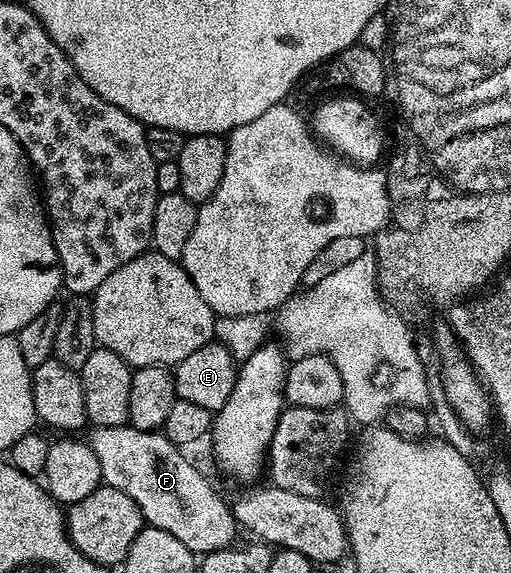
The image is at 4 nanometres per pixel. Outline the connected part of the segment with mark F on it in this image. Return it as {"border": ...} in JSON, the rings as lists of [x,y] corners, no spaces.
{"border":[[[129,424],[124,426],[96,426],[89,431],[88,441],[92,452],[100,460],[103,483],[112,488],[120,488],[124,496],[132,496],[132,500],[140,508],[143,519],[149,525],[170,532],[180,540],[195,556],[205,556],[214,550],[223,550],[231,545],[240,533],[234,511],[229,501],[225,502],[214,491],[214,486],[185,458],[183,451],[174,446],[166,438],[165,433],[152,430],[137,430]]]}

